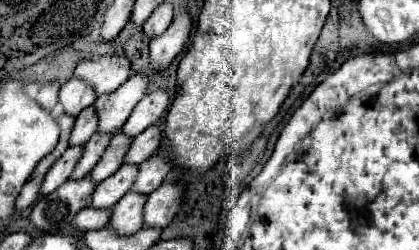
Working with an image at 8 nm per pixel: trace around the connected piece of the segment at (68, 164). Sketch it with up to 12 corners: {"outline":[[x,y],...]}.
{"outline":[[70,146],[48,170],[42,196],[74,172],[84,146]]}

